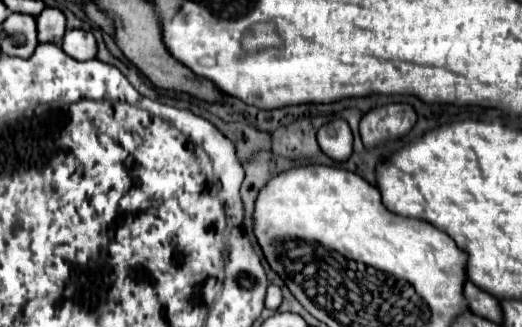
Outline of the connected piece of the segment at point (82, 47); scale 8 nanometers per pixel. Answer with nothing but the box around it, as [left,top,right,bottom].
[62,30,96,60]

